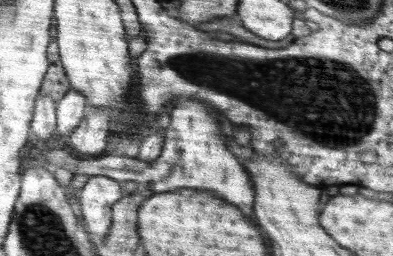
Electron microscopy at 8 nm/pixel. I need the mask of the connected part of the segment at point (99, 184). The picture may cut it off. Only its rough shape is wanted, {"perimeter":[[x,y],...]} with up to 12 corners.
{"perimeter":[[91,176],[78,210],[87,237],[106,238],[113,226],[119,182]]}

